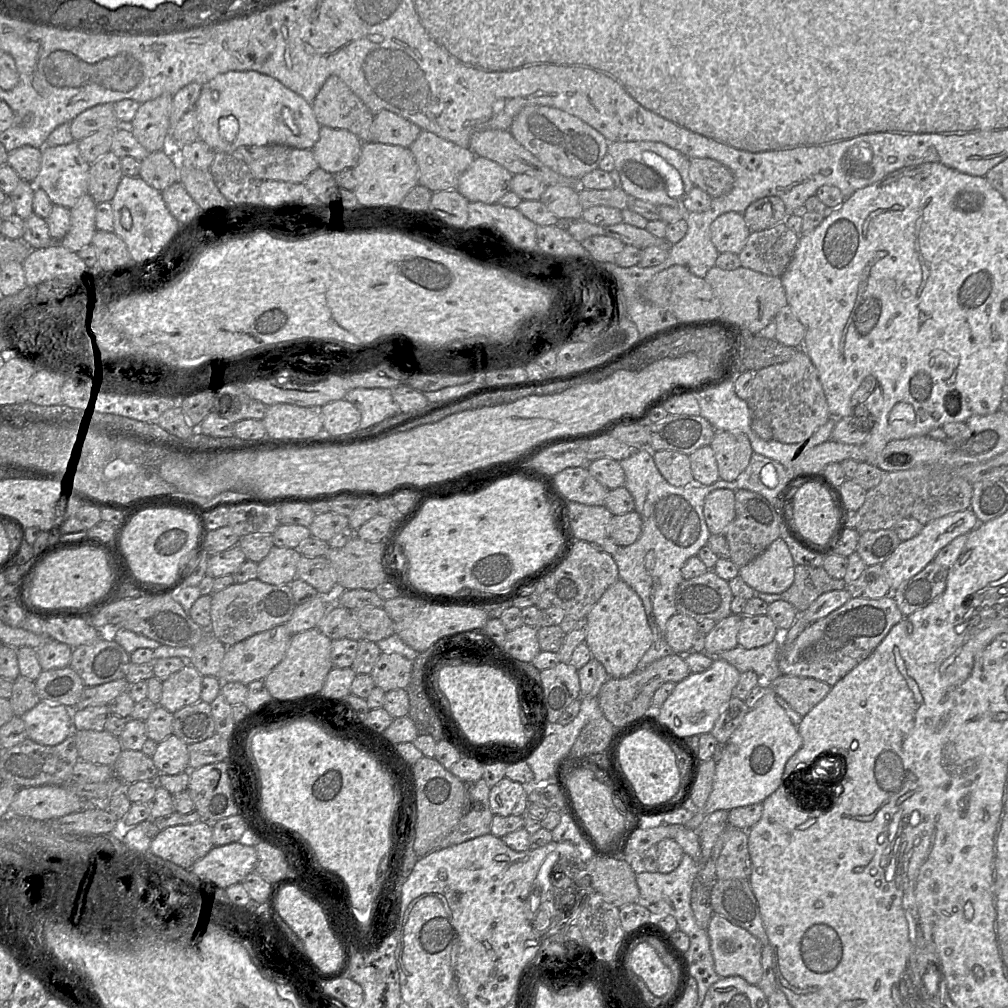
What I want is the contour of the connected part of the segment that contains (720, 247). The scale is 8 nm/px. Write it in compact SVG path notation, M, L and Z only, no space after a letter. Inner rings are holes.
M738 212L724 213L710 225L711 240L719 253L730 252L739 255L750 233L743 214Z

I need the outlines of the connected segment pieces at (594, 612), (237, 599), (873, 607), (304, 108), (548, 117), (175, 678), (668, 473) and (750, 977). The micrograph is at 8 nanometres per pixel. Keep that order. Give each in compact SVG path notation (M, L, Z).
M618 579L606 589L586 618L588 630L585 642L610 678L624 678L632 674L652 643L652 630L639 595Z
M258 578L244 583L234 583L211 594L209 631L226 647L231 646L257 633L286 624L295 607L290 585L271 585Z
M891 595L882 598L851 597L826 617L810 623L789 647L782 648L779 672L815 678L832 687L865 660L903 617Z
M255 71L217 75L202 85L193 108L198 119L198 140L214 152L233 153L241 146L269 144L312 149L319 139L321 126L312 105L276 79Z
M551 106L524 107L514 118L508 131L544 165L568 179L579 180L597 169L608 153L608 141L597 130L576 116Z
M190 664L162 681L159 705L171 713L201 700L203 676Z
M660 450L653 452L654 462L665 480L674 486L685 486L694 483L689 455Z
M715 913L709 921L707 934L714 959L714 968L721 978L740 976L749 984L759 983L762 978L761 952L763 946L756 937Z

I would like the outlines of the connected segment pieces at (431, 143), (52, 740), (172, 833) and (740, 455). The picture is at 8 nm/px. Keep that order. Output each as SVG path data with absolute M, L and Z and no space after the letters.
M421 131L409 149L418 166L418 184L426 187L432 193L456 190L459 178L476 157L470 148L462 148L427 131Z
M40 700L21 718L27 738L41 745L58 745L73 733L72 709L62 704Z
M199 821L161 830L152 841L150 852L184 869L191 869L213 847L212 823Z
M740 430L716 431L711 441L720 479L734 481L748 466L753 450Z

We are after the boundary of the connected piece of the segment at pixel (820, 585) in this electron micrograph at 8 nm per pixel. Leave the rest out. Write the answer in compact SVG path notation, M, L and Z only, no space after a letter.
M796 565L794 581L780 599L793 605L798 612L805 612L823 593L845 589L843 579L832 578L823 567Z

